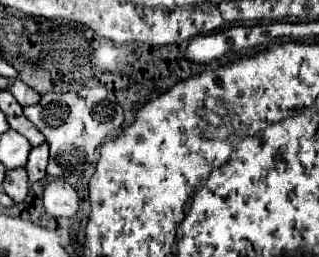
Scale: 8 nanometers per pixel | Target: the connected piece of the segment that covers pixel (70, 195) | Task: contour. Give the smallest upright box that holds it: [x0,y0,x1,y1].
[43,180,79,218]

